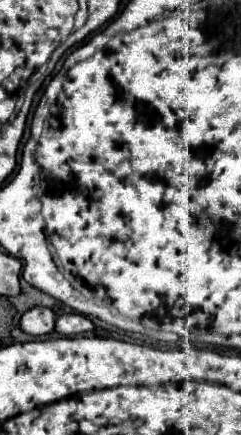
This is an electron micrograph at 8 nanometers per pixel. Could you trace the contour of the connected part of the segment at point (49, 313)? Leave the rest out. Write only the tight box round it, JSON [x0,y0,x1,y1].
[20,307,54,335]

